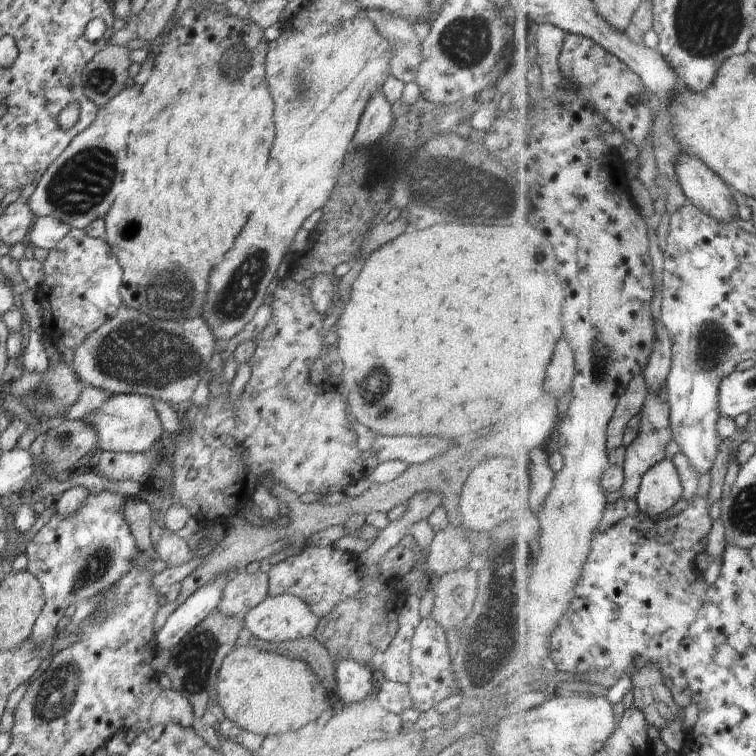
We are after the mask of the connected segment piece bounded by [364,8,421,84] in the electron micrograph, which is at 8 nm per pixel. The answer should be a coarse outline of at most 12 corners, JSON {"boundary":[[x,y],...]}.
{"boundary":[[364,9],[392,46],[390,76],[415,83],[421,42],[412,24],[386,10]]}

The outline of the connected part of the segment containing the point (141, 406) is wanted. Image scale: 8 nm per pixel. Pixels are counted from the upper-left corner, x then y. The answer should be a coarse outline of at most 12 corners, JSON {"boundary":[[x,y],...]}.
{"boundary":[[111,394],[83,419],[98,453],[142,453],[164,433],[152,399]]}

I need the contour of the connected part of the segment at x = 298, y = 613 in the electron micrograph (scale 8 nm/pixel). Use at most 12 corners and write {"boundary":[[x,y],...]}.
{"boundary":[[268,596],[246,613],[246,633],[278,643],[312,638],[304,600]]}

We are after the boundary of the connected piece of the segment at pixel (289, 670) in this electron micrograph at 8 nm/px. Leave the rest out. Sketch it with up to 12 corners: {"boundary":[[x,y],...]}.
{"boundary":[[239,644],[218,670],[226,719],[296,732],[331,704],[300,660]]}

